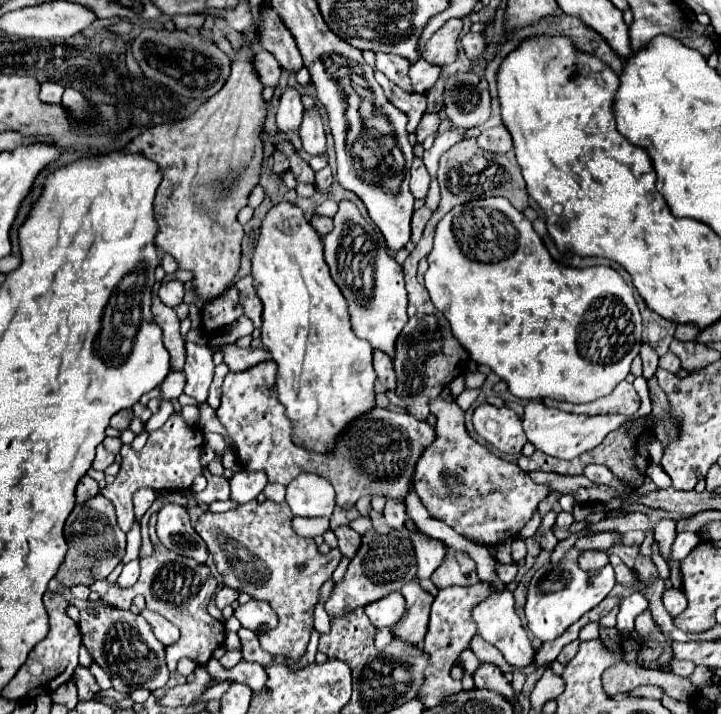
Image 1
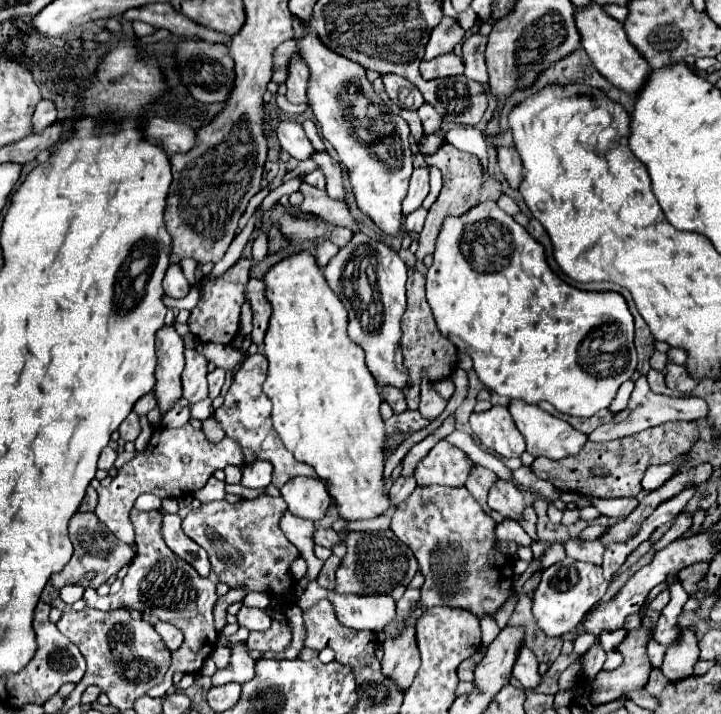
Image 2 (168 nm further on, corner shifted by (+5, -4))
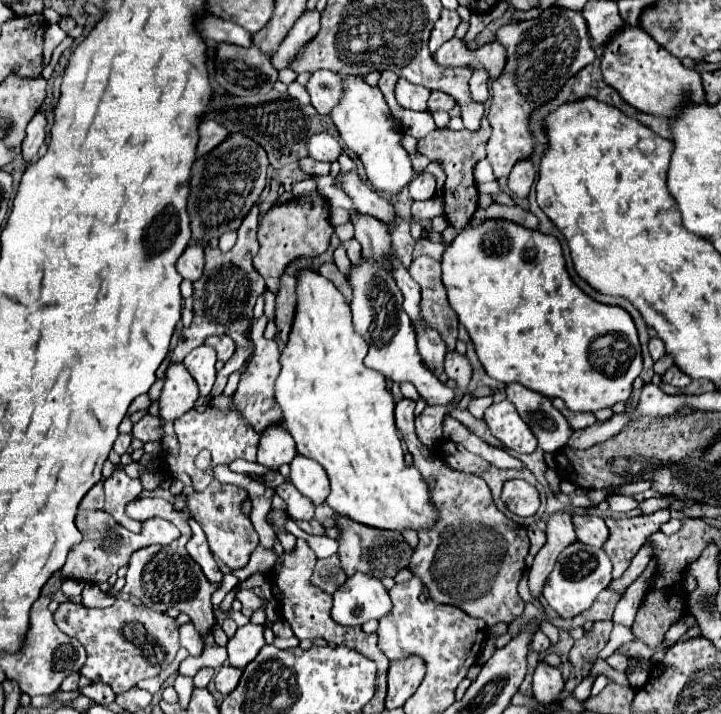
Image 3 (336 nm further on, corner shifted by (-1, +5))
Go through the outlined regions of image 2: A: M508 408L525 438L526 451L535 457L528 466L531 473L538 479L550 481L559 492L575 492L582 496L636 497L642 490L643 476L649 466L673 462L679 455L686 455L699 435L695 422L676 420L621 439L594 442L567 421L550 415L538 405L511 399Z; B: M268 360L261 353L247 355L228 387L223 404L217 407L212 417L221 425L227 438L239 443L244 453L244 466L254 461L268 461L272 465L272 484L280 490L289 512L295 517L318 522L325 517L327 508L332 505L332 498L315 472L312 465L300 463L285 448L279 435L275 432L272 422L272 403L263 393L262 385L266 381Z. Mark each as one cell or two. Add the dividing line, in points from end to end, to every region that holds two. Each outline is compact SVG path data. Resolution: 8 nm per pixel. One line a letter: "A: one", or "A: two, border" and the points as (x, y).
A: two, border (587, 439), (582, 448), (571, 456), (558, 460), (542, 456), (535, 458)
B: two, border (319, 480), (309, 476), (298, 475), (289, 479), (279, 489)

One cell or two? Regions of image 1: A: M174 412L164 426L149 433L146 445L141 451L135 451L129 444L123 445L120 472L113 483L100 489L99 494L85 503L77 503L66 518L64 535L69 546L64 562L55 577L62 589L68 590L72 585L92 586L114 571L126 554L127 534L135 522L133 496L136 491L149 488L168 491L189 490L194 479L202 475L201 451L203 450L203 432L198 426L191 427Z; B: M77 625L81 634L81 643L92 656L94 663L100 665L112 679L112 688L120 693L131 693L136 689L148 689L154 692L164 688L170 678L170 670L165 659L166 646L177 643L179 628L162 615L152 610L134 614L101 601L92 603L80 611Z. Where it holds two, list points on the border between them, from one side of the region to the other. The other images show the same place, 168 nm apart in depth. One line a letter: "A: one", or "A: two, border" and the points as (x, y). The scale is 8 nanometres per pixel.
A: two, border (99, 494), (101, 493), (113, 505), (117, 526), (126, 534)
B: two, border (141, 613), (150, 625), (153, 634), (165, 646)

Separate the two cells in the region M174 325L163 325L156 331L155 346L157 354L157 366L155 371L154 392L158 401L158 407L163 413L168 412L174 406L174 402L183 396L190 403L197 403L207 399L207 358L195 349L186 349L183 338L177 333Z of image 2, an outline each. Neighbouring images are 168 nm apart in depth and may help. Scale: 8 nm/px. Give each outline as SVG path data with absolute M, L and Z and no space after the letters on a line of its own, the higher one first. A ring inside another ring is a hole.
M163 325L156 331L157 366L154 392L163 413L182 396L182 374L185 368L185 345L174 325Z
M185 349L185 368L182 374L182 396L190 403L207 399L207 358L195 349Z

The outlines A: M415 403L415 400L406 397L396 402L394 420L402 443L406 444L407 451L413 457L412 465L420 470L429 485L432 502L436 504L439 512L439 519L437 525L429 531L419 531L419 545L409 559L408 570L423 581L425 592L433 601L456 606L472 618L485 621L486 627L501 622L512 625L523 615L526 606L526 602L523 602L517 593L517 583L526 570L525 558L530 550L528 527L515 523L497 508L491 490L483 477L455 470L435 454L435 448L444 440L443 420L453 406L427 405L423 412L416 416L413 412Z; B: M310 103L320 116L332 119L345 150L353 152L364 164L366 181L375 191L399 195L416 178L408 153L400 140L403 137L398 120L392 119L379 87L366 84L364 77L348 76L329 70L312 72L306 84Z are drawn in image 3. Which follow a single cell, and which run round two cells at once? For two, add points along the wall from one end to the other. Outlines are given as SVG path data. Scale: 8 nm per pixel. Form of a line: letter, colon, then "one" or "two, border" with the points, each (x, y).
A: two, border (416, 416), (413, 424), (418, 439), (434, 449)
B: two, border (346, 77), (343, 82), (343, 94), (339, 103), (330, 112), (329, 117)

